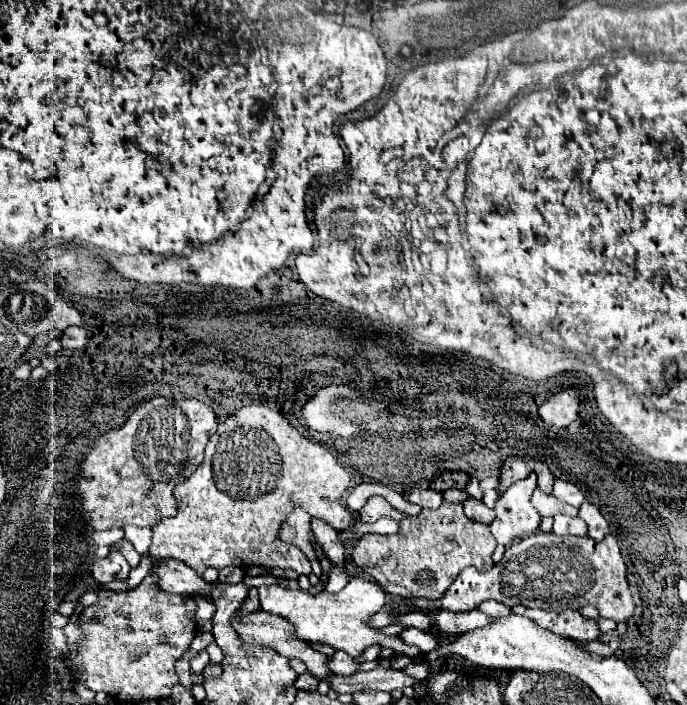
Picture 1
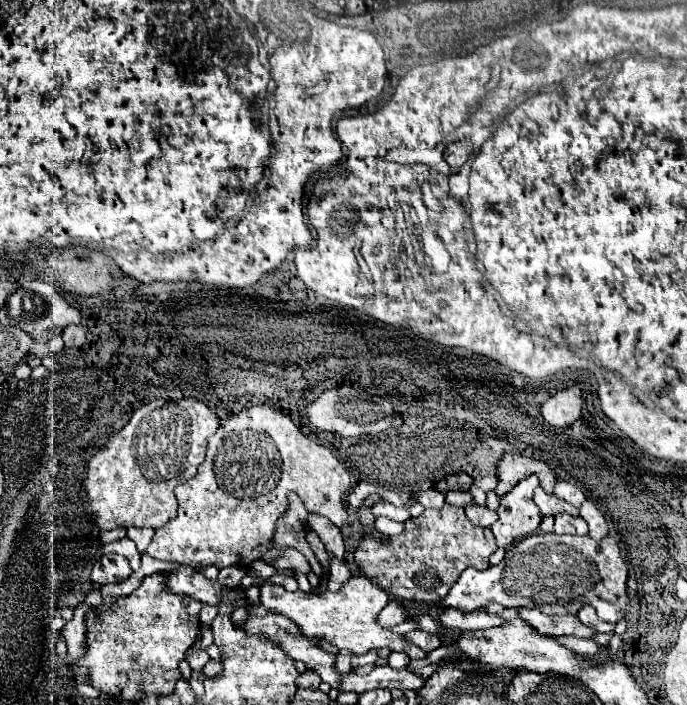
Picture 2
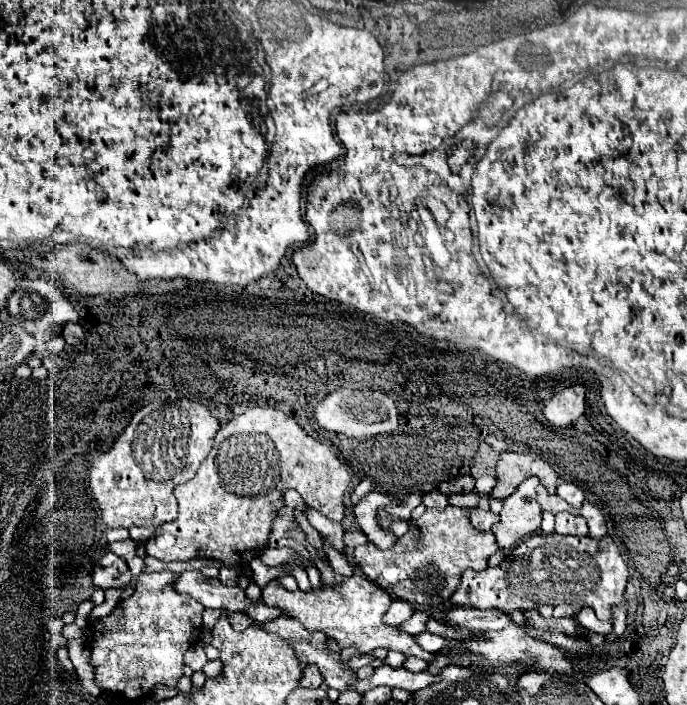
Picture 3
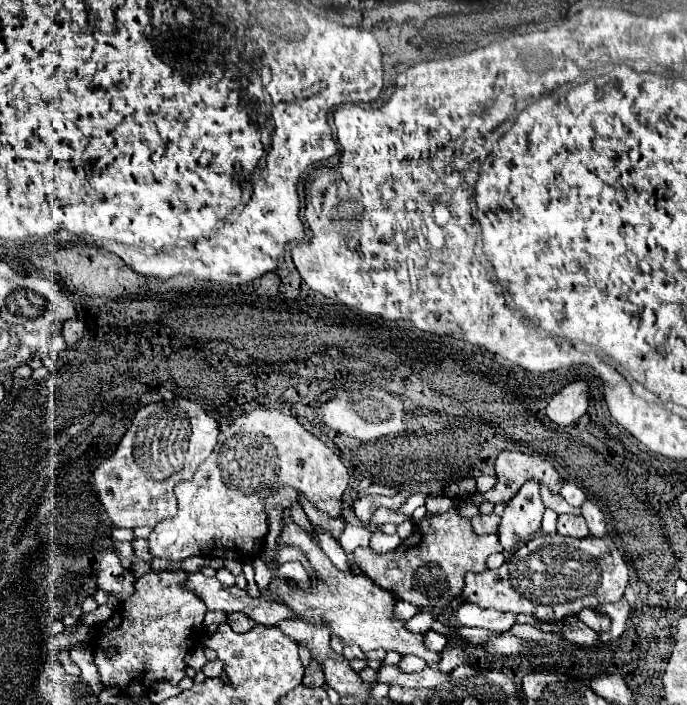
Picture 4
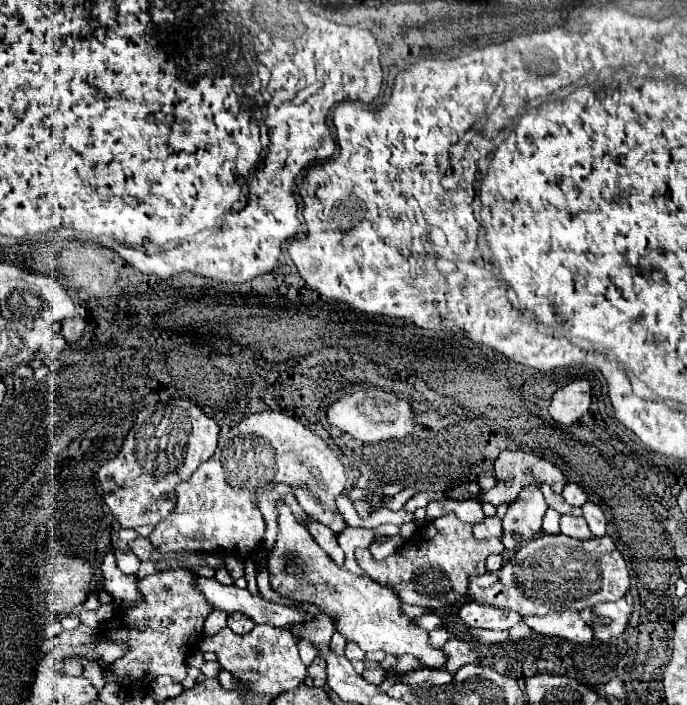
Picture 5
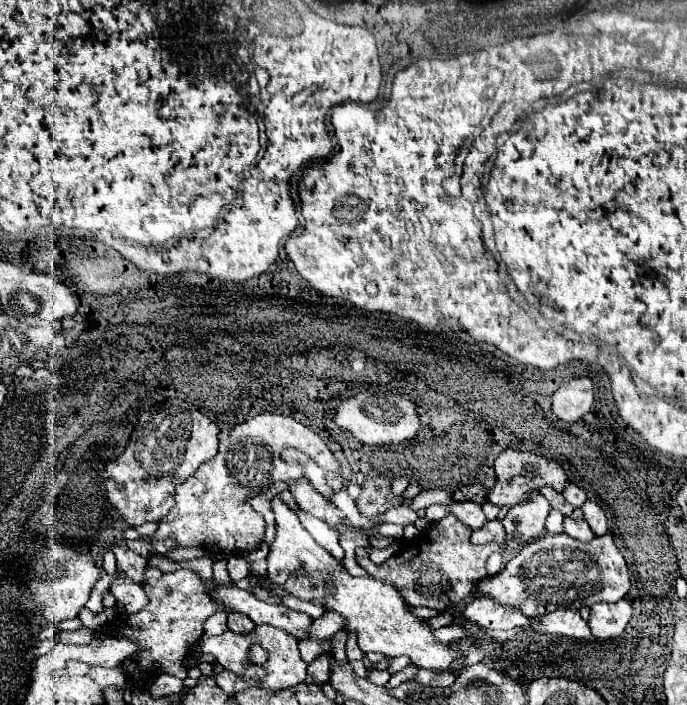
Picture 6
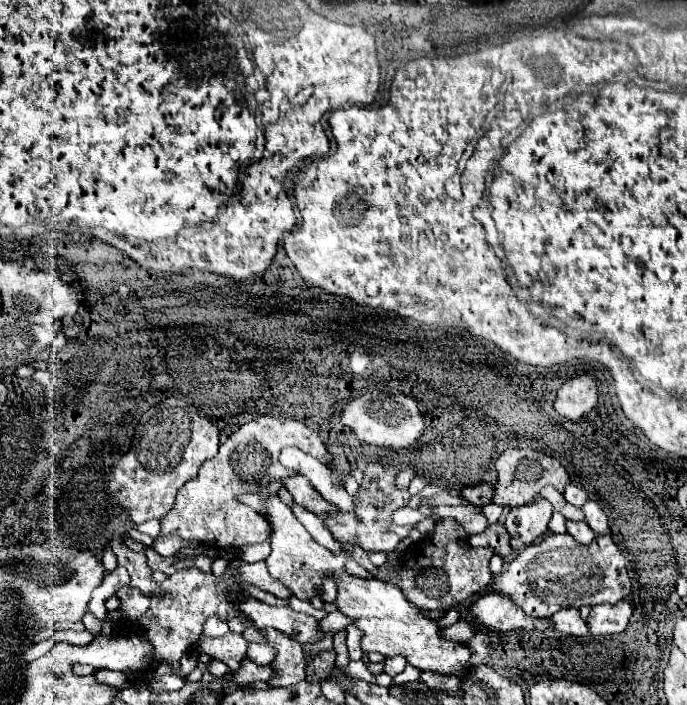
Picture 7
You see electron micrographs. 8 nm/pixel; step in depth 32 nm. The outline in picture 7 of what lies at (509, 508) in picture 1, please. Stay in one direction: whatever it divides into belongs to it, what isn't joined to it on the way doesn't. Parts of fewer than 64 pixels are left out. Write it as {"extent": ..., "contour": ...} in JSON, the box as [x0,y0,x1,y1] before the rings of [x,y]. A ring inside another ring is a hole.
{"extent":[504,498,552,550],"contour":[[[538,498],[530,504],[512,508],[504,522],[510,534],[510,546],[514,550],[522,550],[524,546],[542,538],[548,532],[546,524],[550,516],[552,516],[552,504],[546,498]]]}

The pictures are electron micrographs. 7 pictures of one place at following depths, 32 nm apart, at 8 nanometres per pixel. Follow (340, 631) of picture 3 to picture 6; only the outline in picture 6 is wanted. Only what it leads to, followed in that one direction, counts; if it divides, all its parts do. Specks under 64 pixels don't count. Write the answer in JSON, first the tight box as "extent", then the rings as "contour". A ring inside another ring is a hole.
{"extent":[266,498,456,672],"contour":[[[280,498],[272,500],[272,508],[276,514],[278,532],[266,560],[269,578],[273,583],[300,600],[316,600],[326,612],[338,612],[346,620],[342,630],[346,634],[356,634],[362,652],[382,652],[386,656],[408,654],[418,668],[438,672],[448,670],[456,654],[448,650],[446,644],[434,642],[432,630],[422,624],[420,618],[408,612],[396,588],[388,588],[388,584],[380,584],[380,580],[372,580],[370,576],[350,576],[341,564],[343,559],[336,560],[322,546],[318,546],[300,524],[298,516]],[[330,586],[334,590],[330,590]]]}

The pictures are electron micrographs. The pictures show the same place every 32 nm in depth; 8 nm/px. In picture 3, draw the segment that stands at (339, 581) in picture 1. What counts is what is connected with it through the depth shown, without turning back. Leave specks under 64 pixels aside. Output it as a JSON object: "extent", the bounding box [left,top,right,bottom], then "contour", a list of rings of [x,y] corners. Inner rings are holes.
{"extent":[324,542,352,576],"contour":[[[324,542],[324,550],[326,550],[326,556],[328,556],[328,562],[330,562],[330,566],[332,566],[332,570],[338,576],[350,576],[352,574],[352,568],[350,568],[350,564],[346,562],[346,558],[342,556],[342,554],[338,554],[334,548],[330,548],[330,544],[328,542]]]}

